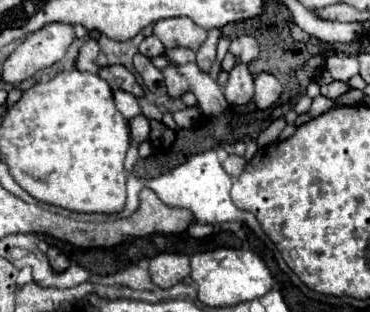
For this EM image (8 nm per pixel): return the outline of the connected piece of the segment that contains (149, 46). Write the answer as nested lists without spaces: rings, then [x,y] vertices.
[[[149,36],[149,38],[145,38],[145,40],[141,42],[139,52],[141,52],[143,56],[147,56],[147,58],[155,58],[155,56],[165,54],[165,46],[161,44],[161,40],[159,40],[157,36]]]

